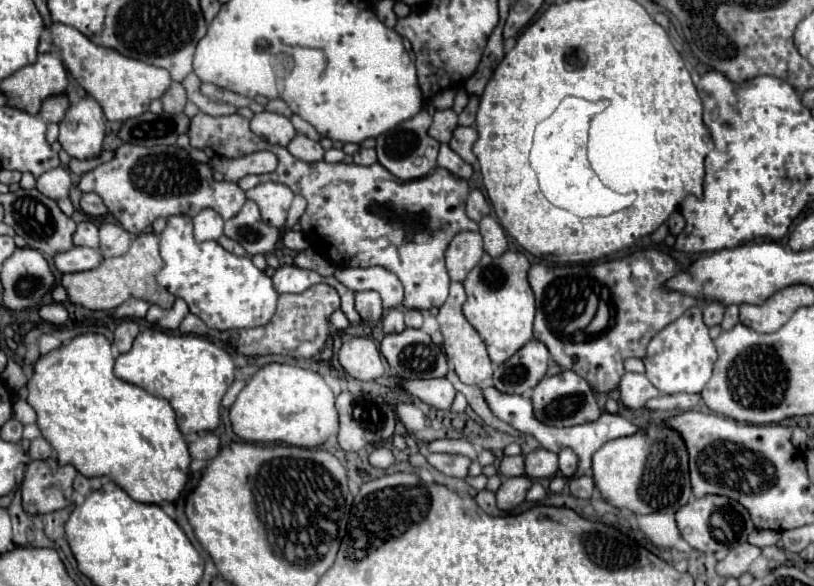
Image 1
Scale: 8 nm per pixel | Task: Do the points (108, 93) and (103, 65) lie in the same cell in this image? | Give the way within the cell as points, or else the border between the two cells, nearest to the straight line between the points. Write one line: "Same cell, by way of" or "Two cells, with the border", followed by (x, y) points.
Same cell, by way of (108, 86)

